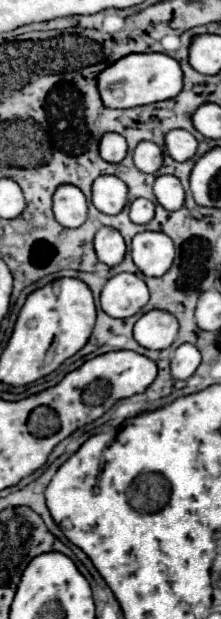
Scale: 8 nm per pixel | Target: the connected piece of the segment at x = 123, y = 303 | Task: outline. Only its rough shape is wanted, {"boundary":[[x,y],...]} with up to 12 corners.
{"boundary":[[116,274],[100,304],[112,318],[134,316],[148,302],[136,274]]}

